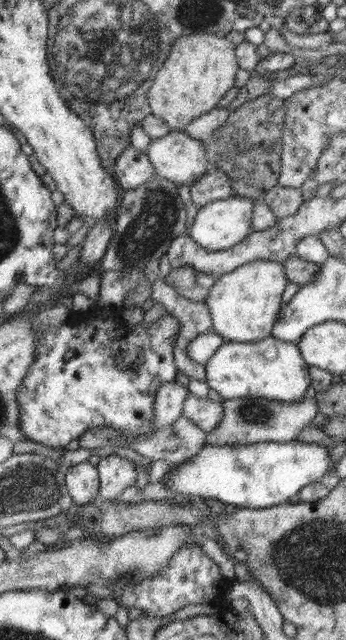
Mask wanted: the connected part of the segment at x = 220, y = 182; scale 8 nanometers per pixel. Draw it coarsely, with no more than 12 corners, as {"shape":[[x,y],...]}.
{"shape":[[211,169],[191,185],[197,208],[234,193],[230,177]]}

